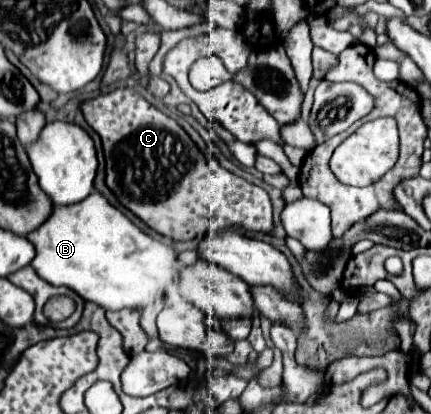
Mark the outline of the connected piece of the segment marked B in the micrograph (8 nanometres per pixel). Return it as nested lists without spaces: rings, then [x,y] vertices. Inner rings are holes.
[[[92,191],[92,197],[86,197],[80,201],[80,205],[68,205],[52,207],[52,217],[32,233],[32,237],[26,237],[34,249],[36,257],[32,259],[32,267],[44,281],[56,285],[56,287],[68,287],[76,291],[82,299],[92,301],[104,309],[144,309],[148,303],[152,303],[160,293],[168,291],[170,283],[176,277],[174,269],[174,257],[176,251],[160,241],[154,241],[146,233],[142,233],[126,215],[122,215],[116,207],[112,207],[106,197],[102,197],[98,191]]]

